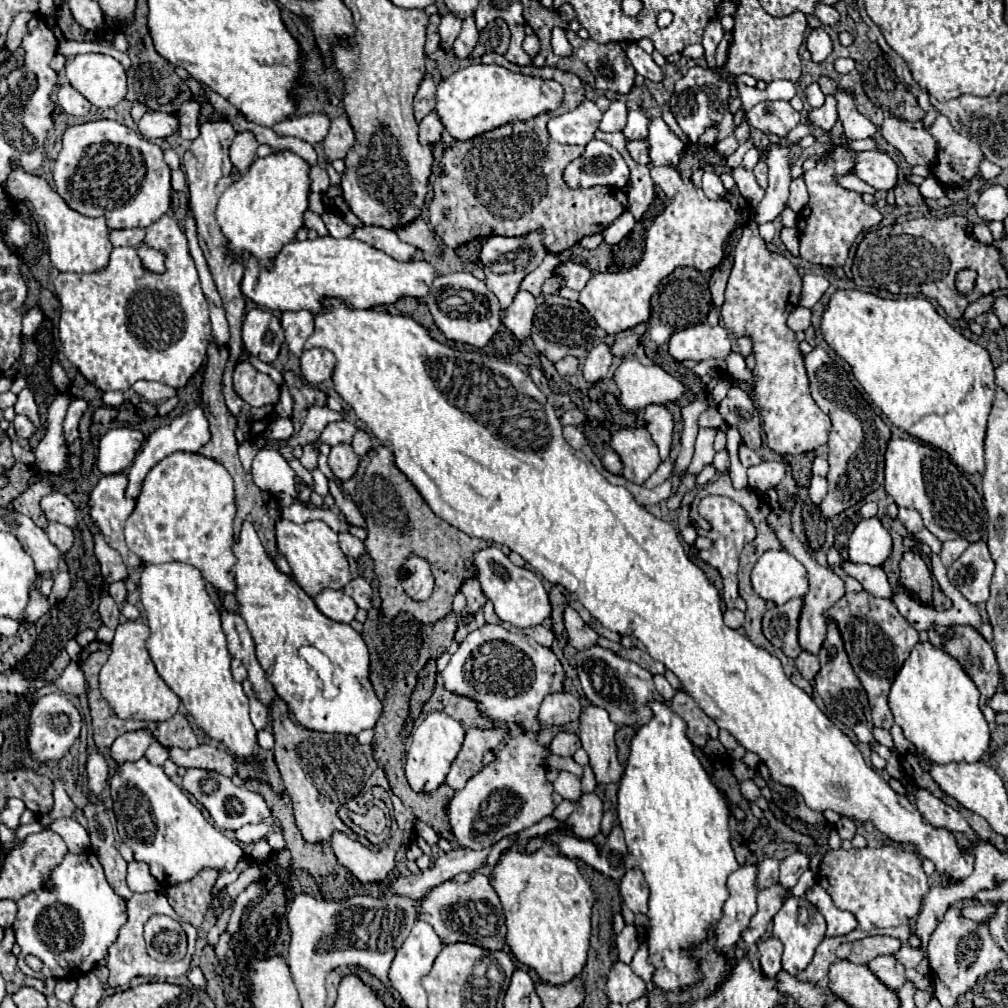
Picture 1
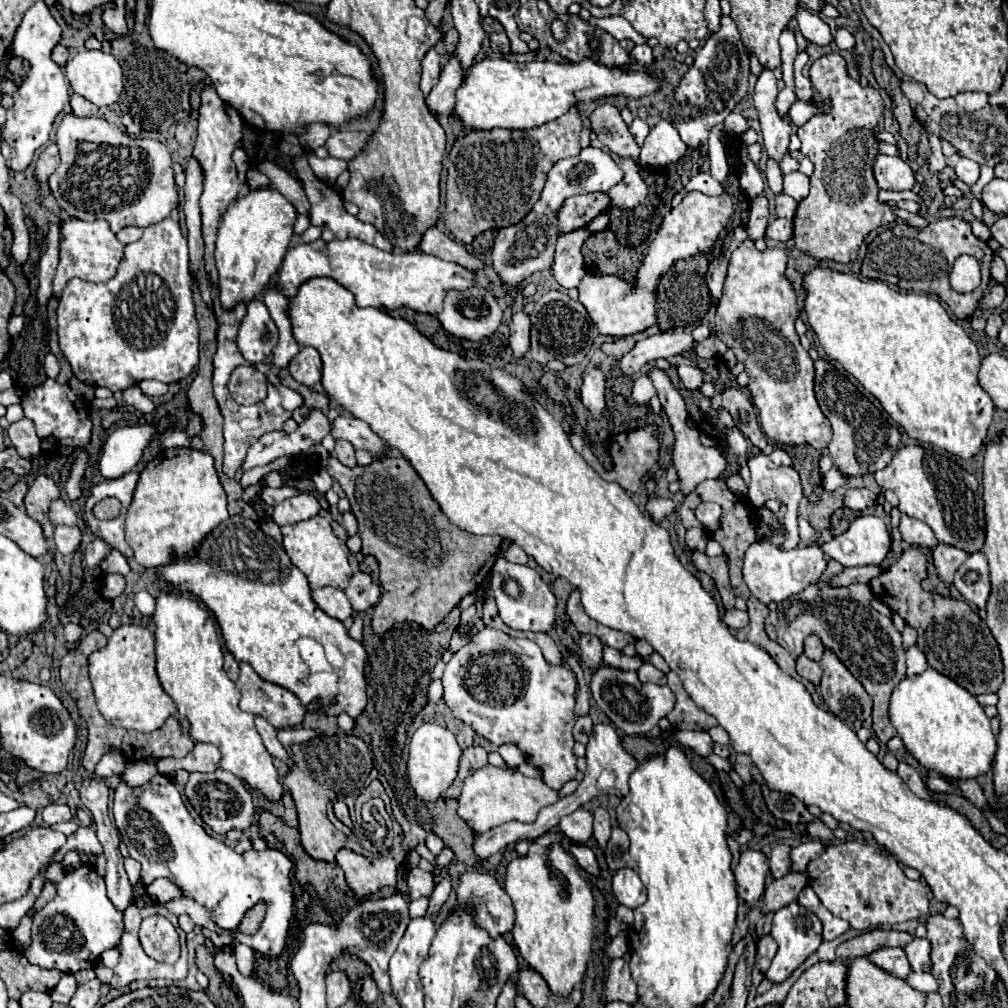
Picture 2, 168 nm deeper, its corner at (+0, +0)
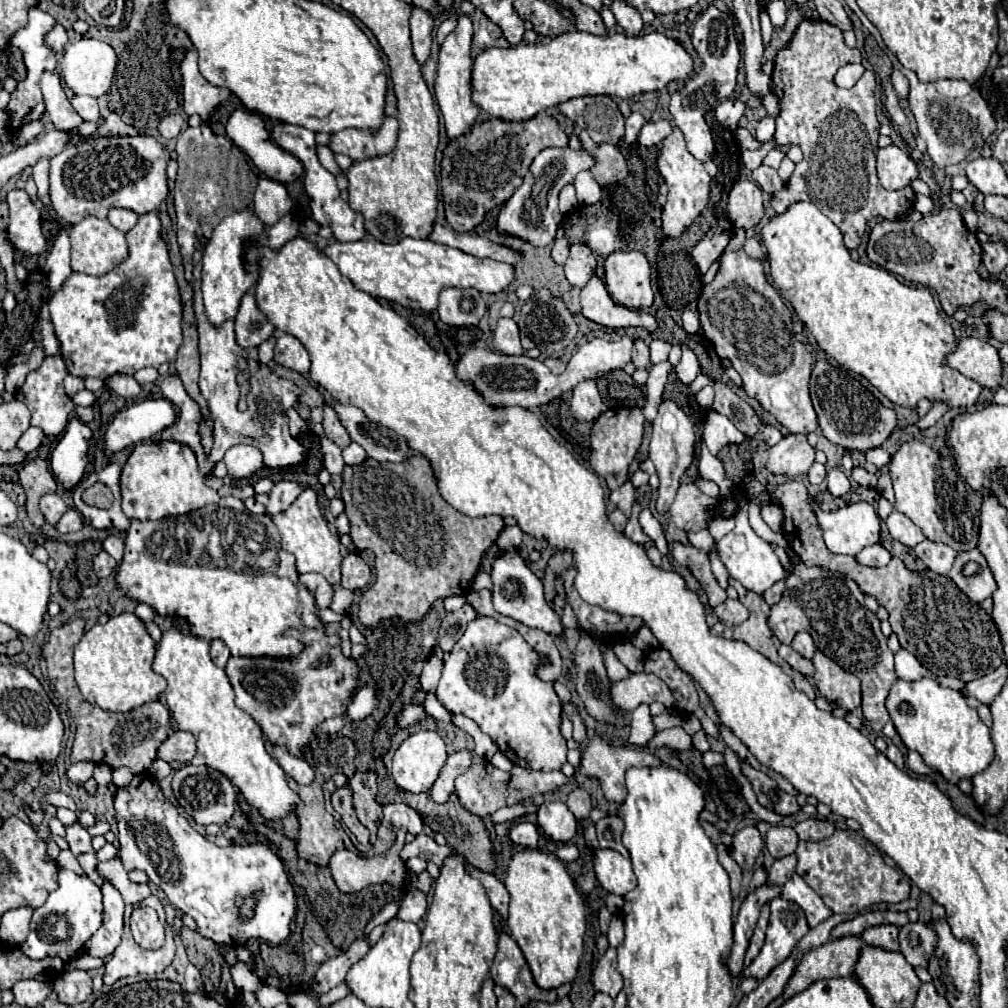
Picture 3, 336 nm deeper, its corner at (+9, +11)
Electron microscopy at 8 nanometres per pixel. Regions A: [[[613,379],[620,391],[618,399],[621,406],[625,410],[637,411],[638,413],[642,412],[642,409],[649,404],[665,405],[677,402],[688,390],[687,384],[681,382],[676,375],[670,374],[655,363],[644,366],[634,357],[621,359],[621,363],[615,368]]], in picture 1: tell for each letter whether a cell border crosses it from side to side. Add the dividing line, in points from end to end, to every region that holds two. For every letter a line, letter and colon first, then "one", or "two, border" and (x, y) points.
A: one

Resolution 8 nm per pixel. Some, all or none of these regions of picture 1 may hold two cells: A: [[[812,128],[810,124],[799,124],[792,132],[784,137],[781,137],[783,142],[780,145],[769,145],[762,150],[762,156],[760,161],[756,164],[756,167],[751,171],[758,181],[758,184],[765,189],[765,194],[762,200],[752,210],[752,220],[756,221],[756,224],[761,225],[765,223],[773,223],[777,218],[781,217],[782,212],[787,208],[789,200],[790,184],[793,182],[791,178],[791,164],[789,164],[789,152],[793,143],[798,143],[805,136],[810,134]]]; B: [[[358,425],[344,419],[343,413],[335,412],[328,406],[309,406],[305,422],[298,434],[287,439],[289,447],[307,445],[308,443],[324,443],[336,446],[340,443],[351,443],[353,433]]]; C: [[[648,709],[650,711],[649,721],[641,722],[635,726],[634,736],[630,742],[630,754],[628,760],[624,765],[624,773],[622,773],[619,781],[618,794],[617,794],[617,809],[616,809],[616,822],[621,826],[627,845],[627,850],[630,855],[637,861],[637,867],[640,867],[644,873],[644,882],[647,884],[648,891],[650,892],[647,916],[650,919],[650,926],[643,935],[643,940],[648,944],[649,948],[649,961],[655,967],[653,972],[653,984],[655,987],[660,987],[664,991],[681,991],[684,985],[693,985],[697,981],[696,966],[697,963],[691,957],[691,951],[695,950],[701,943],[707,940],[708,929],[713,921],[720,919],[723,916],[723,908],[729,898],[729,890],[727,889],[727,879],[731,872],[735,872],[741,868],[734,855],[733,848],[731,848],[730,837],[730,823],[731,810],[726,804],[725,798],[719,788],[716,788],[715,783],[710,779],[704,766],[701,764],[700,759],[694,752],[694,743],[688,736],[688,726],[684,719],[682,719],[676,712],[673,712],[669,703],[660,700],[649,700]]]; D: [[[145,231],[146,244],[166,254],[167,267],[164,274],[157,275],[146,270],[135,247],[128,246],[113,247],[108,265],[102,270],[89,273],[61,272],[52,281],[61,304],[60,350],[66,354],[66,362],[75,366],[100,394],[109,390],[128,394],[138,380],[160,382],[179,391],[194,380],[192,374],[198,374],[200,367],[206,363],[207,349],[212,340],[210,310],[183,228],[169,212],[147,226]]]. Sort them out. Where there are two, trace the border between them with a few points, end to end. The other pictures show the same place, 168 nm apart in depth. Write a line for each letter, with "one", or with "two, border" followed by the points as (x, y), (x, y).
A: two, border (768, 146), (766, 158), (767, 184), (765, 189)
B: two, border (344, 420), (330, 422), (319, 434), (317, 442)
C: one
D: one

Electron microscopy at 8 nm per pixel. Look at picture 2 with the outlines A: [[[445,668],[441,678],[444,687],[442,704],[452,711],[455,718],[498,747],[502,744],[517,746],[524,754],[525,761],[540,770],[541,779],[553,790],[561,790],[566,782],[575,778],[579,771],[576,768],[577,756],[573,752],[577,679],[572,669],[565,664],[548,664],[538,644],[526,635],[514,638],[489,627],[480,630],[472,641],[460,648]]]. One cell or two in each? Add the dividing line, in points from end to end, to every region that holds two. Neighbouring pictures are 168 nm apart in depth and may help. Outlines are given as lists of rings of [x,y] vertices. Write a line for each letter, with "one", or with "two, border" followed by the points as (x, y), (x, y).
A: one

